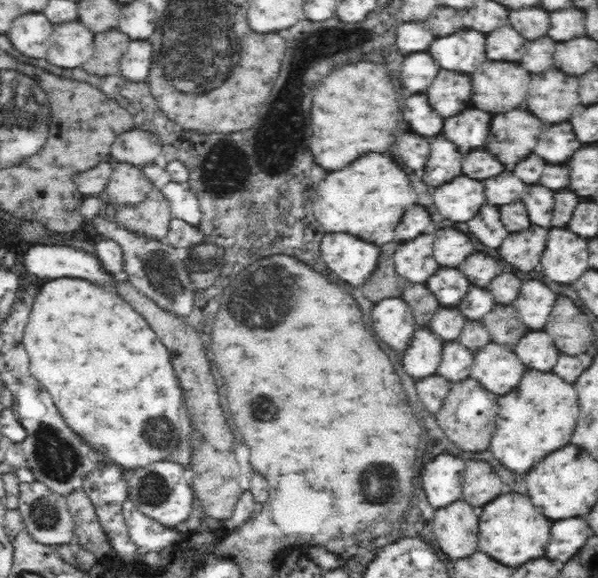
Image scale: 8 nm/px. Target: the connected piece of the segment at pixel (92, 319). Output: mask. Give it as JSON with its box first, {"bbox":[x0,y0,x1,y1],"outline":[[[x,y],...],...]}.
{"bbox":[22,277,185,472],"outline":[[[58,277],[49,279],[50,282],[42,284],[36,298],[34,298],[34,306],[30,310],[30,316],[27,316],[26,326],[22,335],[23,348],[28,356],[28,368],[30,374],[34,378],[38,378],[52,394],[60,414],[64,416],[66,424],[84,438],[84,442],[88,442],[90,446],[98,448],[100,452],[108,452],[108,461],[118,463],[126,472],[132,469],[138,469],[158,460],[164,460],[168,456],[167,452],[174,450],[172,446],[182,438],[185,432],[182,432],[180,426],[180,412],[178,412],[178,400],[182,394],[182,388],[178,384],[174,366],[170,364],[170,356],[164,348],[164,344],[154,336],[152,328],[146,324],[146,320],[142,316],[138,316],[138,312],[132,310],[130,304],[118,295],[114,290],[100,284],[93,284],[92,281],[84,279],[84,277]]]}

